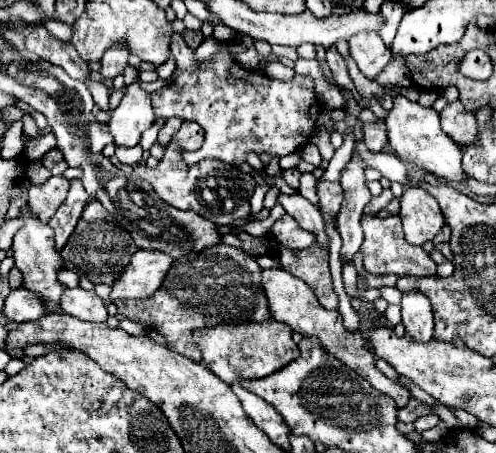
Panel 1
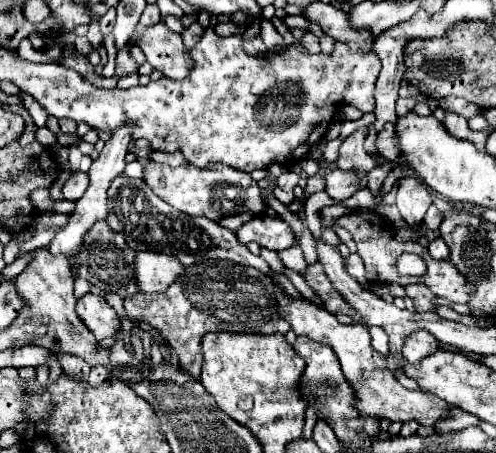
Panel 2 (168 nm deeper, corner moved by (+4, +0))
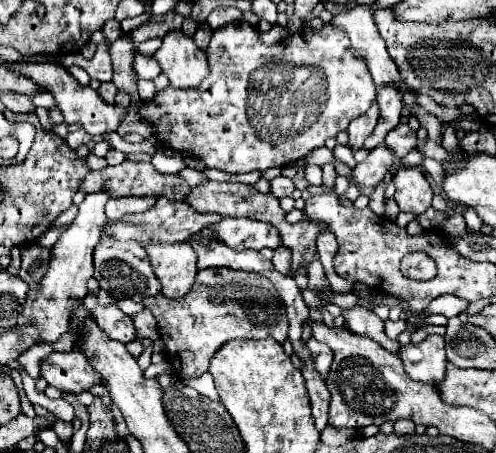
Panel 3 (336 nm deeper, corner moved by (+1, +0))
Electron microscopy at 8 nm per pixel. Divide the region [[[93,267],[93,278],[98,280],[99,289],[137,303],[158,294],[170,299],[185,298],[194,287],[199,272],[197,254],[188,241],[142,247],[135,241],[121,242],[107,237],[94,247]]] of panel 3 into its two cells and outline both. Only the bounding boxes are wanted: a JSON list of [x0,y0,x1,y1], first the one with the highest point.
[[93,238,161,302],[145,241,197,298]]

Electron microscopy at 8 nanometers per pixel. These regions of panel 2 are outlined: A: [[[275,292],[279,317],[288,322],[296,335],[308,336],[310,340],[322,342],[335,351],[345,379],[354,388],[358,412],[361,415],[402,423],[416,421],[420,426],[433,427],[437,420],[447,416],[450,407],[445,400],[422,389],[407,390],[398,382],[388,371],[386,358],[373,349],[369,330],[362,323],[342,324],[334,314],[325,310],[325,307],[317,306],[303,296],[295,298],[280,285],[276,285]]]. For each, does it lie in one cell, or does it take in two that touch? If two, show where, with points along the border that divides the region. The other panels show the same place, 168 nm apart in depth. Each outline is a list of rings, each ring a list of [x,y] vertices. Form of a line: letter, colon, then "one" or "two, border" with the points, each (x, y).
A: one

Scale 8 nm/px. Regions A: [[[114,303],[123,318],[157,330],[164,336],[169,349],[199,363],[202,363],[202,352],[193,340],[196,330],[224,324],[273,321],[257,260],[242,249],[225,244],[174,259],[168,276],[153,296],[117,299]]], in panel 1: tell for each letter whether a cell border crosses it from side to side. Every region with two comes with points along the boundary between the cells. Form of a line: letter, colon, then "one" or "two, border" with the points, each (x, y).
A: one

